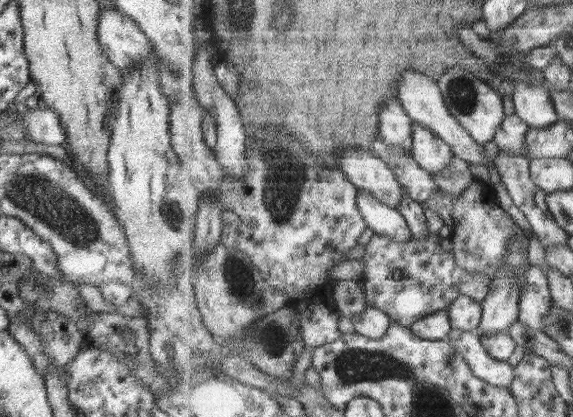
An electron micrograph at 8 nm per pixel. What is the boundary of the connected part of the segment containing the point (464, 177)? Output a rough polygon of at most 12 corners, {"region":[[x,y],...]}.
{"region":[[458,155],[434,179],[457,198],[476,180],[470,161]]}

